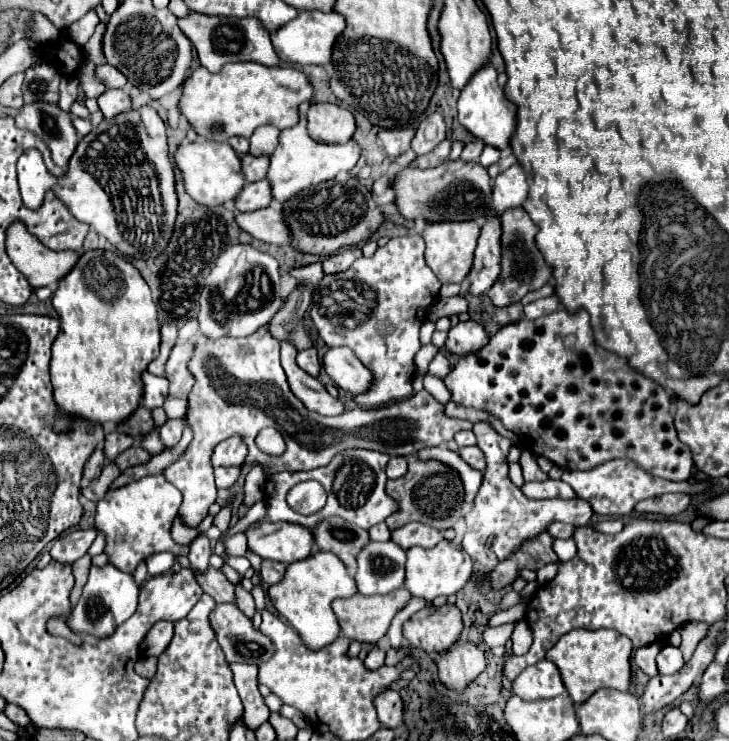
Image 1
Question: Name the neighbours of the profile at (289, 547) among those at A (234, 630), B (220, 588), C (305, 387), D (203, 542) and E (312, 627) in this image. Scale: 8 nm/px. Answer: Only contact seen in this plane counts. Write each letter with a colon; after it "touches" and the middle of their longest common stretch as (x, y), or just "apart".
A: apart
B: apart
C: apart
D: apart
E: touches (302, 559)

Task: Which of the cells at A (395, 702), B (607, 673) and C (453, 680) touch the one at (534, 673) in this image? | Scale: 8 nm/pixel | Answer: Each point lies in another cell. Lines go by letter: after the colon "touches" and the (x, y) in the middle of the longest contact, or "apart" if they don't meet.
A: apart
B: touches (559, 674)
C: apart

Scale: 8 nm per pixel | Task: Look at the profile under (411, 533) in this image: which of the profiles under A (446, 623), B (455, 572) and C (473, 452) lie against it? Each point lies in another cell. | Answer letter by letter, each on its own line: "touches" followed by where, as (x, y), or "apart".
A: apart
B: touches (425, 547)
C: apart

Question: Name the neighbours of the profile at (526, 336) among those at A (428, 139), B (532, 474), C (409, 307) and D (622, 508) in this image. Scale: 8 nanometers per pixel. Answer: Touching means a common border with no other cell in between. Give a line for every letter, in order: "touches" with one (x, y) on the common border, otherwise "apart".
A: apart
B: touches (531, 452)
C: apart
D: touches (634, 463)

